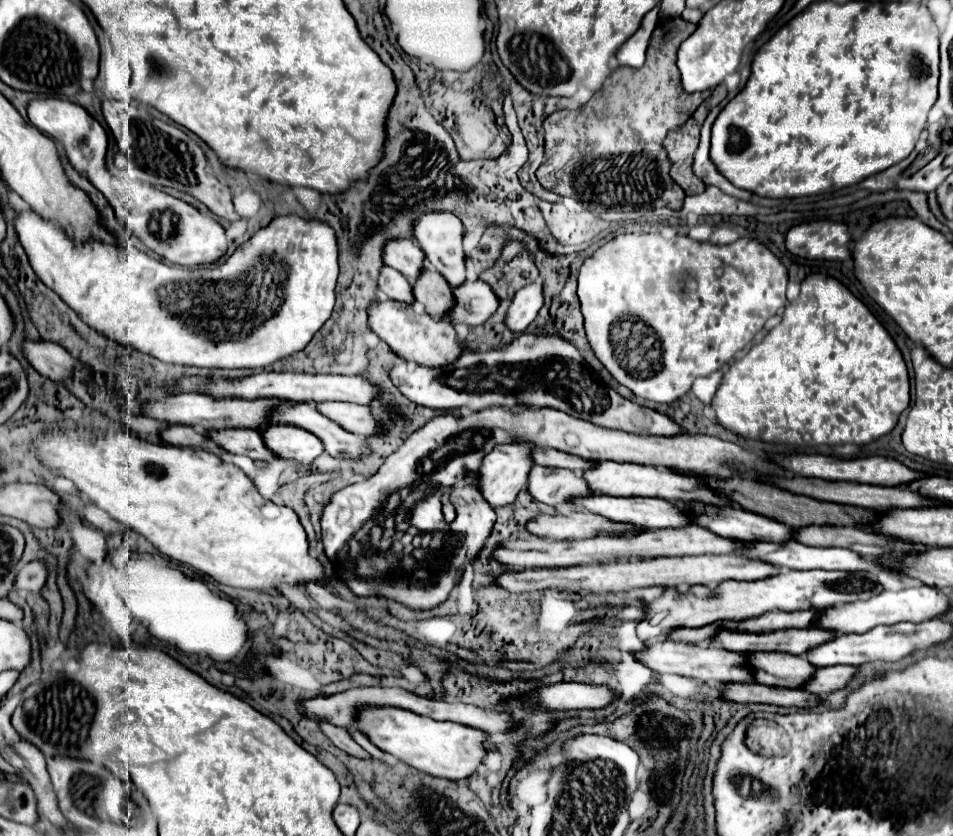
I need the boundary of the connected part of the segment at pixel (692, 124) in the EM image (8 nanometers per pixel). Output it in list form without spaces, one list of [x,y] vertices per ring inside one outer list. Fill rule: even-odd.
[[[704,102],[690,116],[690,120],[684,126],[680,126],[678,130],[670,130],[664,140],[664,148],[668,152],[668,158],[672,160],[670,176],[686,192],[686,196],[700,194],[706,188],[706,184],[694,176],[692,160],[694,160],[694,152],[696,152],[698,140],[700,140],[700,126],[702,126],[708,110],[710,110],[710,106]]]

